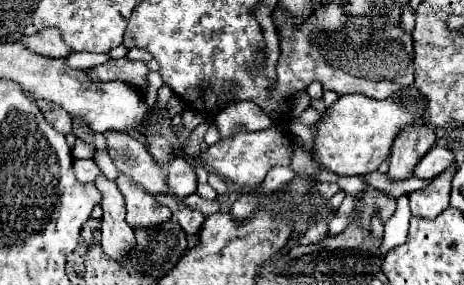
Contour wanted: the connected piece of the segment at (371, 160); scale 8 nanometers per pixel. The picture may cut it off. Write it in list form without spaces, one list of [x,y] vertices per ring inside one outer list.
[[[415,86],[395,92],[389,100],[373,100],[363,94],[345,94],[315,124],[313,160],[339,176],[365,176],[379,168],[389,156],[399,130],[421,118],[427,110],[427,100]]]

